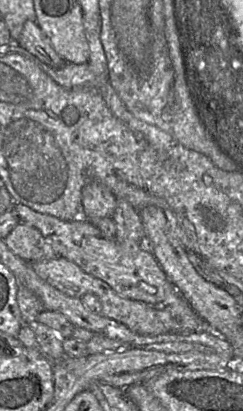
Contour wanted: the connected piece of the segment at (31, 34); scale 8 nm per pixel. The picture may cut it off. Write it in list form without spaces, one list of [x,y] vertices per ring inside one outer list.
[[[28,20],[24,23],[17,44],[52,68],[60,68],[66,63],[35,21]]]

